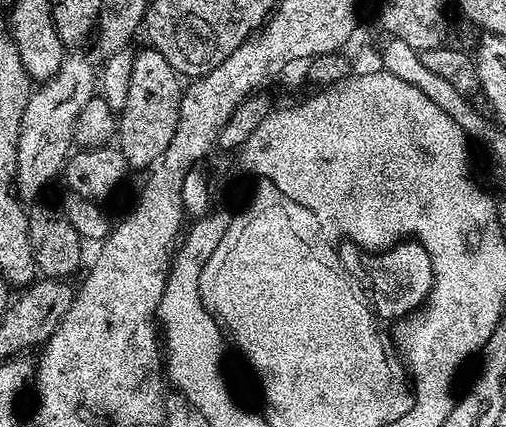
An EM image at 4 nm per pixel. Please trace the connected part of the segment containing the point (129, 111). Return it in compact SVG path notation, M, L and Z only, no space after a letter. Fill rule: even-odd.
M144 47L140 53L134 54L134 59L129 99L125 99L125 107L121 111L117 148L123 152L123 157L132 170L147 171L162 157L173 139L173 131L177 131L185 85L180 74L165 59L165 55L161 55L156 49Z

